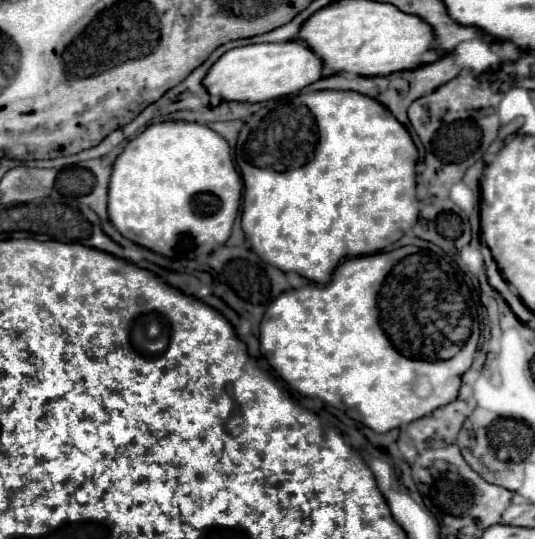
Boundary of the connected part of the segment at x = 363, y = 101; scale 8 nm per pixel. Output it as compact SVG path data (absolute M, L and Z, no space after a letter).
M319 90L319 92L301 92L295 96L285 96L279 100L267 102L259 112L249 116L245 120L245 126L239 132L239 140L235 146L235 164L243 176L245 182L245 196L243 196L243 212L241 212L241 226L251 242L251 250L263 260L269 262L271 266L283 270L283 272L297 272L303 278L317 282L317 284L327 284L331 280L331 274L335 266L349 256L363 256L363 254L373 254L379 250L389 248L393 242L397 242L407 230L413 228L419 216L419 200L415 196L415 164L417 164L417 148L407 132L407 128L389 114L381 102L375 98L369 98L365 94L357 92L341 92L341 90Z

